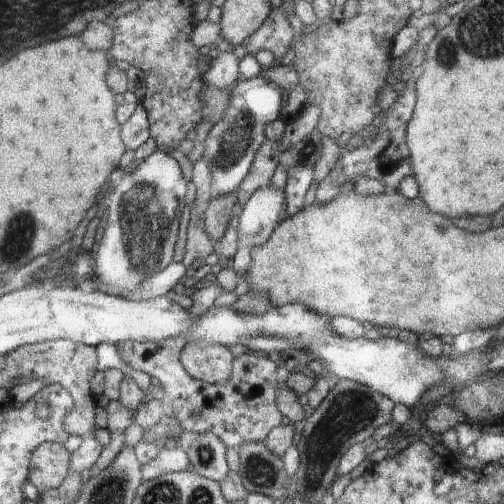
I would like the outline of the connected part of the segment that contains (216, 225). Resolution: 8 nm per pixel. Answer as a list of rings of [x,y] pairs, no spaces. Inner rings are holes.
[[[235,194],[228,197],[216,196],[209,204],[208,211],[204,214],[206,220],[206,231],[214,240],[218,241],[224,238],[226,230],[233,219]]]

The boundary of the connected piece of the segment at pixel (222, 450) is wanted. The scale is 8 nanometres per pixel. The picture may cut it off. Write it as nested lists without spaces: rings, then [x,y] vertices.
[[[183,430],[178,447],[190,456],[195,472],[201,476],[220,484],[231,476],[228,447],[216,434]]]

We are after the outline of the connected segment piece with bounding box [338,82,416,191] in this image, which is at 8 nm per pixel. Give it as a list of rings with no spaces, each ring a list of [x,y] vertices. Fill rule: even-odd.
[[[406,84],[401,91],[397,92],[398,98],[396,102],[392,102],[392,107],[388,112],[383,113],[378,126],[378,134],[374,140],[354,148],[354,150],[342,150],[338,162],[340,163],[340,171],[338,178],[341,182],[357,182],[360,178],[373,179],[382,182],[387,191],[397,190],[400,182],[412,174],[412,166],[410,166],[410,154],[408,154],[408,144],[406,143],[406,124],[412,116],[412,108],[416,104],[416,90],[414,84]]]

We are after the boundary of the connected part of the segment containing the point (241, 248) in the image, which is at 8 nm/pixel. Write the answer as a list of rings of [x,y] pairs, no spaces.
[[[275,186],[262,188],[246,202],[238,218],[238,251],[233,257],[237,279],[250,271],[252,248],[268,241],[280,221],[280,211],[287,196]]]

